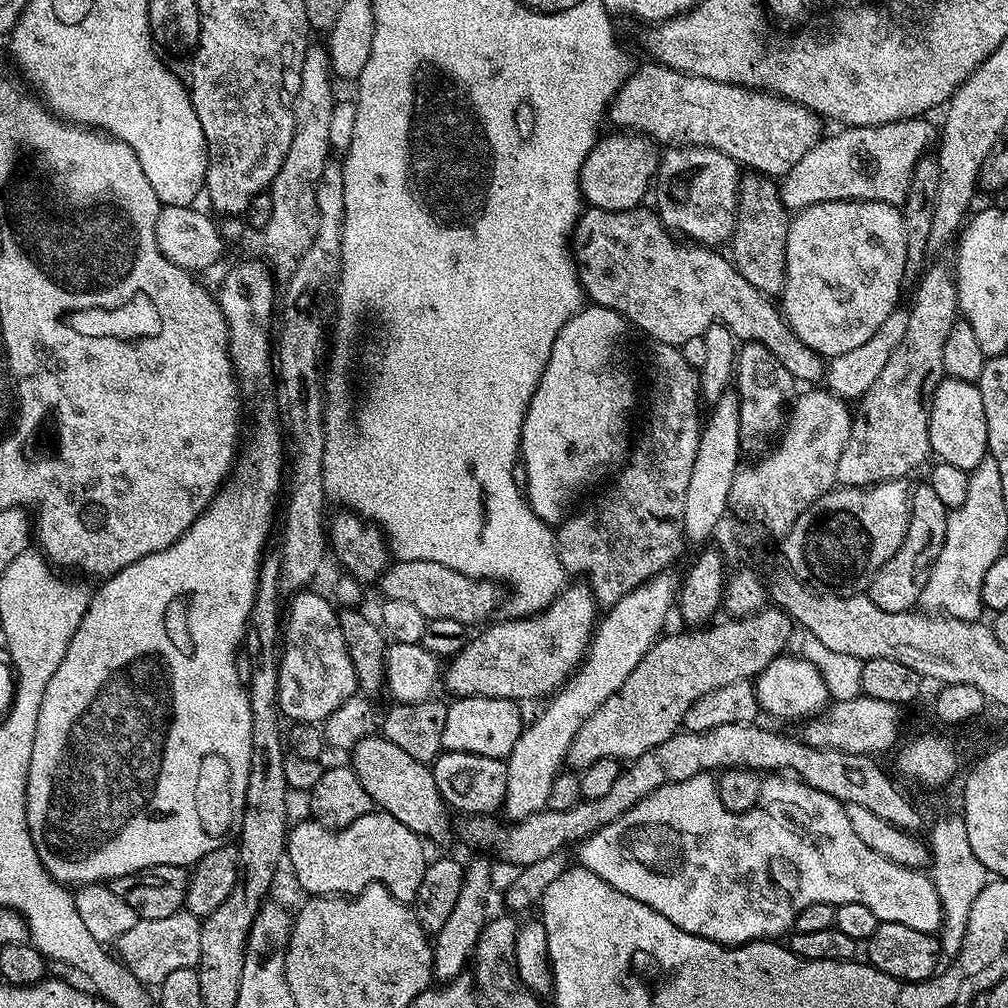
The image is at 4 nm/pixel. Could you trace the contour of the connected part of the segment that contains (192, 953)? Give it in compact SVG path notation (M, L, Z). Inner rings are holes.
M181 910L170 914L170 918L154 918L153 920L137 919L136 924L122 938L114 941L114 952L120 963L127 964L130 974L138 978L145 986L158 986L166 982L166 977L173 970L186 970L196 968L201 955L201 917L190 914L186 910Z

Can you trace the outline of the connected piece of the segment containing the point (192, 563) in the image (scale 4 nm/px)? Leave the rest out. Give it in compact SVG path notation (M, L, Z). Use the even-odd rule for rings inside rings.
M264 412L264 413L262 413L262 414L261 414L261 416L260 416L260 417L258 417L258 418L257 418L257 420L256 420L256 425L254 425L254 426L253 426L253 428L252 428L252 440L251 440L251 442L250 442L250 444L249 444L249 446L248 446L248 456L244 456L244 457L243 457L243 456L244 456L244 455L241 455L241 456L240 456L240 457L239 457L239 460L238 460L238 464L239 464L239 468L240 468L240 464L241 464L241 468L240 468L240 473L238 473L238 472L239 472L239 468L238 468L238 471L237 471L237 472L236 472L236 473L235 473L235 476L236 476L236 475L237 475L237 476L236 476L236 484L237 484L237 486L238 486L238 487L240 487L240 488L248 488L248 493L246 493L246 494L245 494L245 496L240 496L240 497L238 497L238 498L237 498L237 500L236 500L236 501L234 501L234 502L233 502L233 504L232 504L232 496L231 496L231 494L230 494L230 493L228 493L228 490L221 490L221 491L219 491L219 492L217 492L217 494L216 494L216 496L215 496L215 497L214 497L214 498L213 498L213 500L212 500L212 502L211 502L211 504L209 504L209 505L208 505L208 509L206 509L206 511L205 511L205 512L204 512L204 513L203 513L203 514L202 514L202 515L201 515L201 516L199 516L199 517L198 517L198 519L196 519L196 520L195 520L195 521L194 521L194 523L192 523L192 525L191 525L191 526L190 526L190 530L186 530L186 531L185 531L185 532L184 532L184 533L183 533L183 534L182 534L182 538L178 538L178 542L174 542L174 543L173 543L173 544L171 544L171 545L170 545L170 546L166 546L166 550L158 550L158 551L157 551L157 552L155 552L155 553L154 553L154 554L148 554L148 555L147 555L147 556L146 556L146 558L138 558L138 562L130 562L130 566L126 566L126 567L125 567L125 568L123 568L123 569L122 569L122 570L118 570L118 574L114 574L114 575L113 575L113 576L110 576L110 577L107 577L107 579L105 579L105 580L104 580L104 581L103 581L103 583L101 583L101 584L104 584L104 585L102 585L102 586L101 586L101 588L100 588L100 589L98 589L98 590L97 590L97 592L95 592L95 591L93 591L93 592L92 592L92 593L91 593L91 596L90 596L90 599L89 599L89 601L88 601L88 609L87 609L87 610L86 610L86 614L85 614L85 615L84 615L84 617L83 617L83 618L82 618L82 622L81 622L81 623L80 623L80 625L79 625L79 626L78 626L78 630L74 630L74 638L70 638L70 646L66 646L66 654L65 654L65 655L64 655L64 657L63 657L63 658L62 658L62 662L61 662L61 664L59 664L59 665L58 665L58 670L54 670L54 678L50 678L50 682L46 682L46 694L42 694L42 710L38 710L38 726L37 726L37 727L36 727L36 729L35 729L35 730L34 730L34 750L33 750L33 751L32 751L32 753L31 753L31 754L30 754L30 770L29 770L29 771L28 771L28 785L27 785L27 786L26 786L26 818L27 818L27 819L28 819L28 829L29 829L29 830L30 830L30 838L31 838L31 839L32 839L32 841L33 841L33 842L34 842L34 850L38 850L38 858L39 858L39 859L40 859L40 861L41 861L41 862L42 862L42 866L43 866L43 867L44 867L44 869L46 869L46 870L47 870L47 871L48 871L48 872L49 872L49 873L50 873L50 874L51 874L51 876L52 876L52 878L53 878L53 880L55 880L55 881L56 881L56 883L58 883L58 884L63 884L63 885L65 885L65 886L83 886L83 885L85 885L85 884L99 884L99 883L101 883L101 882L111 882L111 881L114 881L114 880L116 880L116 879L118 879L118 878L119 878L119 876L125 876L125 875L126 875L126 874L134 874L134 873L135 873L135 872L141 872L141 871L142 871L142 870L146 870L146 869L147 869L147 868L153 868L153 867L154 867L154 866L166 866L166 865L167 865L167 864L169 864L169 865L170 865L170 866L195 866L195 864L197 864L197 862L198 862L198 861L199 861L199 860L200 860L200 859L202 859L202 858L203 858L203 856L205 856L205 855L206 855L206 854L210 854L210 850L218 850L218 846L222 846L222 845L223 845L223 844L227 844L227 843L229 843L229 841L231 841L231 840L232 840L232 839L233 839L233 837L235 837L235 836L236 836L236 835L237 835L237 833L239 833L239 830L240 830L240 823L241 823L241 822L242 822L242 818L243 818L243 808L244 808L244 807L245 807L245 806L246 806L246 786L247 786L247 779L248 779L248 777L249 777L249 775L250 775L250 762L251 762L251 754L252 754L252 744L251 744L251 706L250 706L250 702L249 702L249 701L248 701L248 689L247 689L247 687L245 687L245 685L243 685L243 684L241 684L241 682L240 682L240 679L239 679L239 678L238 678L238 670L237 670L237 669L236 669L236 654L237 654L237 652L239 652L239 651L241 651L241 648L242 648L242 645L243 645L243 642L244 642L244 634L245 634L245 628L246 628L246 626L247 626L247 620L248 620L248 614L249 614L249 612L250 612L250 611L251 611L251 606L252 606L252 603L253 603L253 602L254 602L254 600L255 600L255 592L256 592L256 580L257 580L257 572L258 572L258 570L259 570L259 568L260 568L260 564L261 564L261 559L262 559L262 557L263 557L263 556L264 556L264 555L265 555L265 552L266 552L266 548L264 548L264 539L266 539L266 538L267 538L267 536L268 536L268 531L270 531L270 530L271 530L271 528L272 528L272 515L274 515L274 514L275 514L275 512L278 512L278 506L277 506L277 510L276 510L276 487L278 487L278 486L279 486L279 484L280 484L280 487L281 487L281 484L282 484L282 478L281 478L281 482L280 482L280 467L282 467L282 466L283 466L283 464L284 464L284 467L285 467L285 464L286 464L286 440L285 440L285 437L284 437L284 436L283 436L283 435L282 435L282 428L281 428L281 425L280 425L280 428L279 428L279 426L278 426L278 425L276 425L276 424L275 424L275 422L274 422L274 421L272 421L272 416L271 416L271 414L270 414L270 413L268 413L268 412ZM207 552L208 552L208 556L209 556L209 558L210 558L210 559L212 559L212 560L213 560L213 564L212 564L212 565L210 565L210 566L209 566L209 568L208 568L208 572L209 572L209 574L210 574L210 575L212 575L212 577L210 577L210 578L209 578L209 580L204 580L204 568L203 568L203 566L202 566L202 565L200 565L200 556L204 556L204 555L206 555L206 554L207 554Z

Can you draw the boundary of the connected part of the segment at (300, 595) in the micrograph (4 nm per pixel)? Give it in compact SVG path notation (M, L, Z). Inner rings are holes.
M312 591L297 592L291 597L292 605L288 610L286 608L286 627L282 632L282 662L277 666L276 703L283 719L292 724L323 725L324 719L334 714L334 710L338 710L343 700L357 695L358 692L354 662L350 662L350 654L346 654L346 642L342 642L337 609L329 597L328 601L326 597Z

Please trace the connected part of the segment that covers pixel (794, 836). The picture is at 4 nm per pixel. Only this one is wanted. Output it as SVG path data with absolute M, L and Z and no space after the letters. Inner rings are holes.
M700 772L689 780L663 784L658 790L654 790L654 794L650 794L645 800L635 804L626 814L622 814L622 818L600 828L588 839L579 841L579 867L598 874L606 883L614 886L614 890L658 910L658 914L662 914L662 918L670 918L670 922L674 922L674 926L695 936L729 946L752 944L756 940L775 941L780 938L780 935L783 937L785 934L791 933L795 929L800 911L806 910L806 906L814 906L814 902L826 902L834 905L859 902L861 906L866 906L874 914L874 918L880 920L881 924L898 922L902 926L910 926L914 930L922 930L923 932L936 934L941 931L940 903L931 879L923 871L907 868L898 862L890 862L890 858L882 858L882 854L870 850L870 846L866 846L866 842L862 842L862 838L858 838L858 833L854 830L844 809L845 804L838 798L834 798L830 794L822 794L822 790L814 790L814 786L806 786L791 774L768 774L763 777L762 794L758 798L756 807L750 809L749 812L731 812L726 810L726 806L722 806L722 798L718 798L716 781L715 775Z

